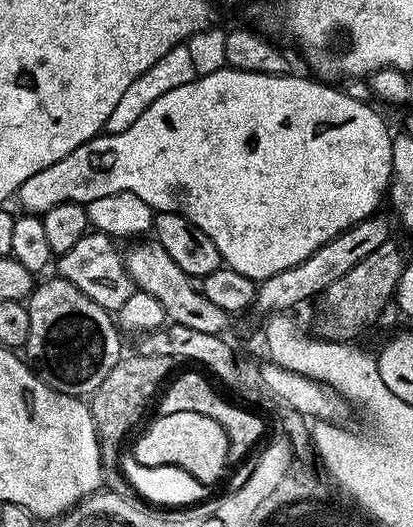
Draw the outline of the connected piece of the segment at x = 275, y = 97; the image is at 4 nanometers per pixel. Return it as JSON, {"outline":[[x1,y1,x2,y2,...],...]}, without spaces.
{"outline":[[222,69,215,70,204,78,203,75,196,77,194,82,181,88,173,88,165,96,153,100,153,104,149,104,149,108,145,108,145,112,137,116,137,124,129,124,129,128,117,134,103,132,91,138,73,152,69,152,67,158,57,160,57,164,49,168,41,168,37,176,29,176,31,186,21,184,19,192,25,192,27,196,39,196,41,215,43,215,45,211,57,204,66,202,87,204,94,198,113,196,115,192,131,191,134,196,139,196,145,204,151,206,155,212,185,214,190,222,197,224,197,228,205,232,205,236,209,236,209,240,213,240,213,244,219,246,220,259,226,265,241,272,241,276,249,276,256,280,272,278,277,272,285,272,285,268,293,268,301,264,306,258,313,256,317,248,321,248,326,242,337,237,342,230,356,226,361,220,372,217,378,211,375,209,378,208,379,201,384,201,390,184,390,150,393,134,392,131,387,131,387,126,383,123,382,116,374,110,376,109,374,105,367,106,363,110,362,104,357,99,350,98,339,90,333,90,329,87,332,85,323,80]]}

